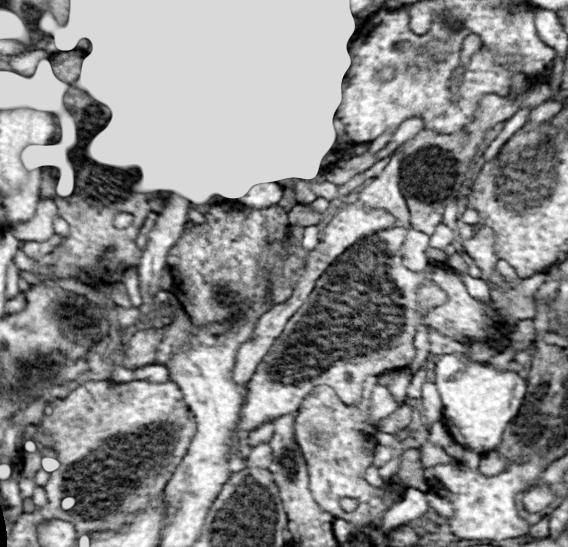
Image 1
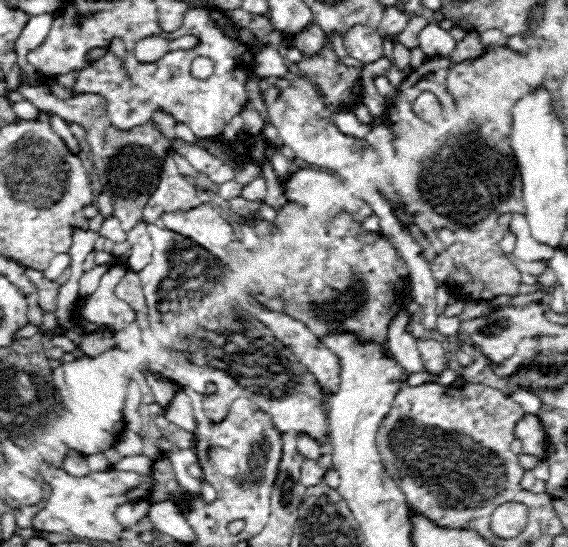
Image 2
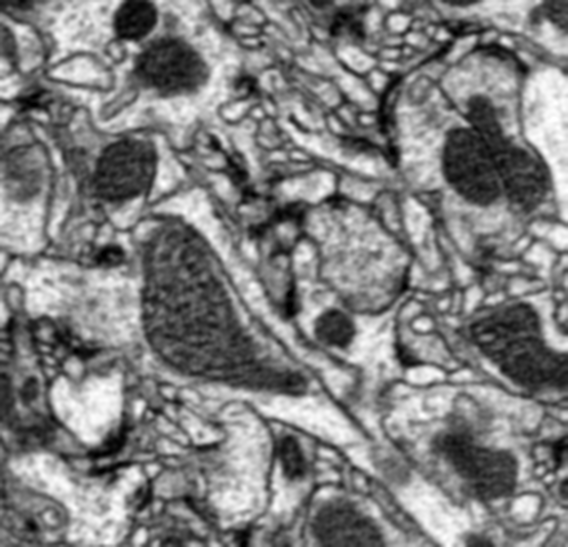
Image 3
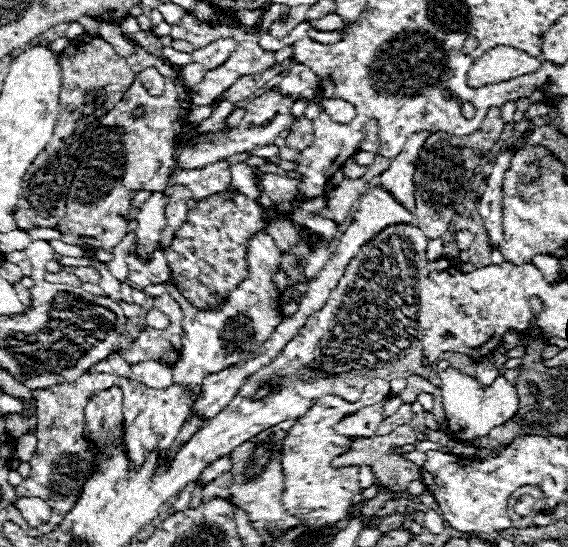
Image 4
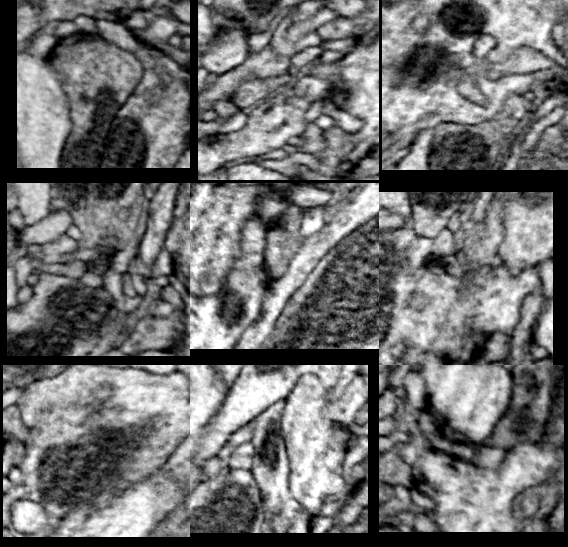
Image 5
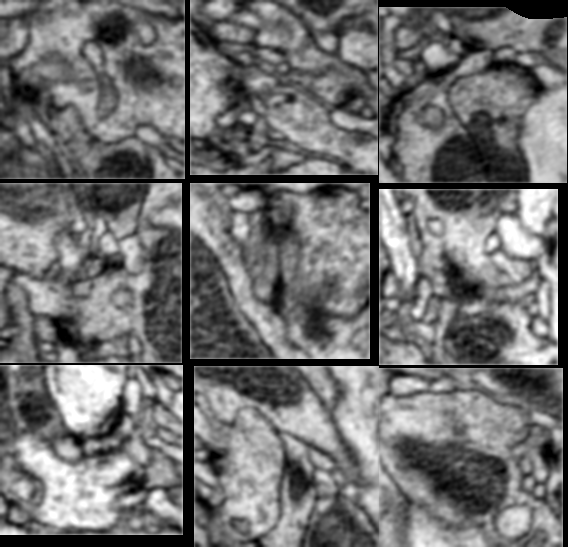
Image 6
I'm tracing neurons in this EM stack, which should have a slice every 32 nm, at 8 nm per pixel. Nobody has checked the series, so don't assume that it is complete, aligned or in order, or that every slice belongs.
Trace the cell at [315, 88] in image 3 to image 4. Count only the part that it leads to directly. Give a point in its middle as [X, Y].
[241, 89]

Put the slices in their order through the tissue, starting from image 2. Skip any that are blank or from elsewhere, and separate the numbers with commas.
2, 1, 6, 5, 3, 4

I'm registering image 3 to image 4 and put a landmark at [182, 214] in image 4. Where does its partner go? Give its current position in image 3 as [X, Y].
[385, 221]

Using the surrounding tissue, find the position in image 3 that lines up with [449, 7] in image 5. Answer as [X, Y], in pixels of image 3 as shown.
[146, 7]

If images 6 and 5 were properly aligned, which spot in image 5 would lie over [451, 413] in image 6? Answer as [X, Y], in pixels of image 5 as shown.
[105, 390]

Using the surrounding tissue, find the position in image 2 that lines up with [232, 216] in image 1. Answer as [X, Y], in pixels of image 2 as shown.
[326, 222]

